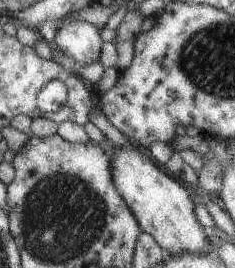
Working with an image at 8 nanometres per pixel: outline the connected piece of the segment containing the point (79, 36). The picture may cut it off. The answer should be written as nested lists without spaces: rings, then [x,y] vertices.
[[[66,20],[59,30],[53,30],[54,48],[79,66],[99,61],[103,42],[97,30],[87,22]]]

